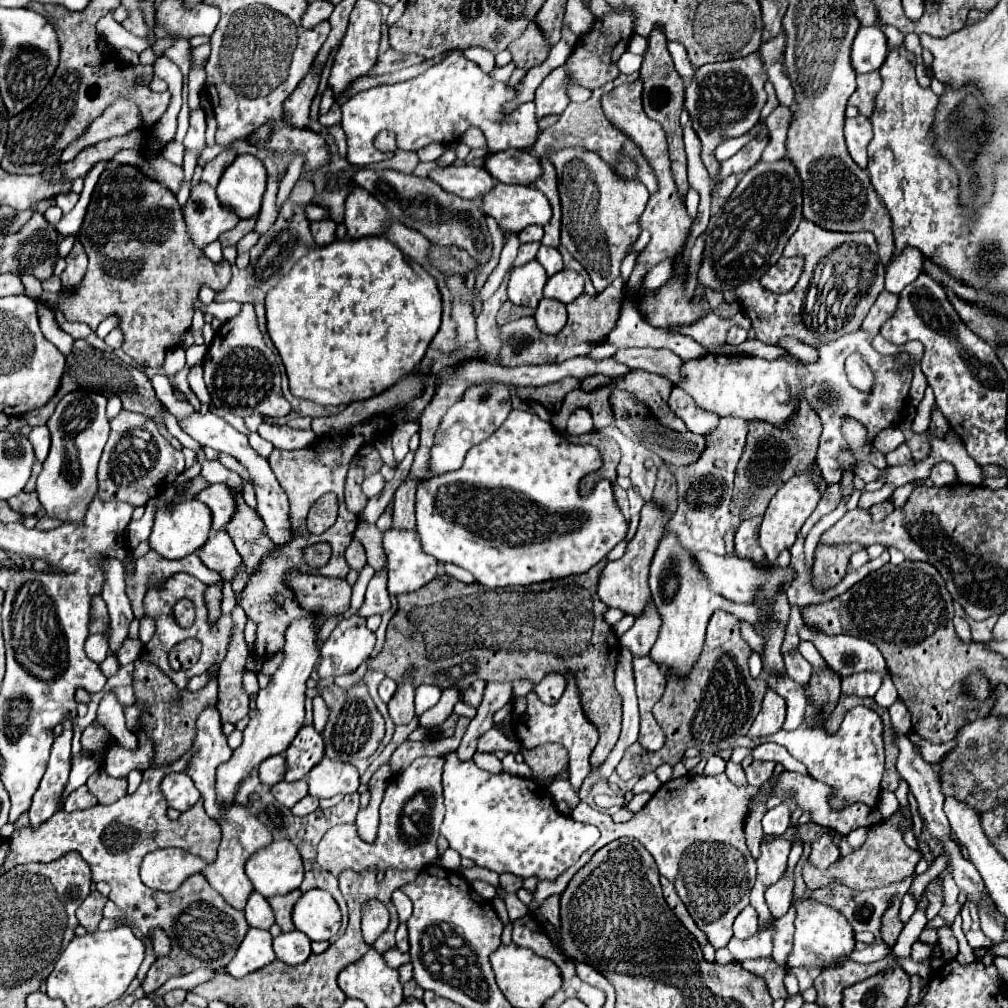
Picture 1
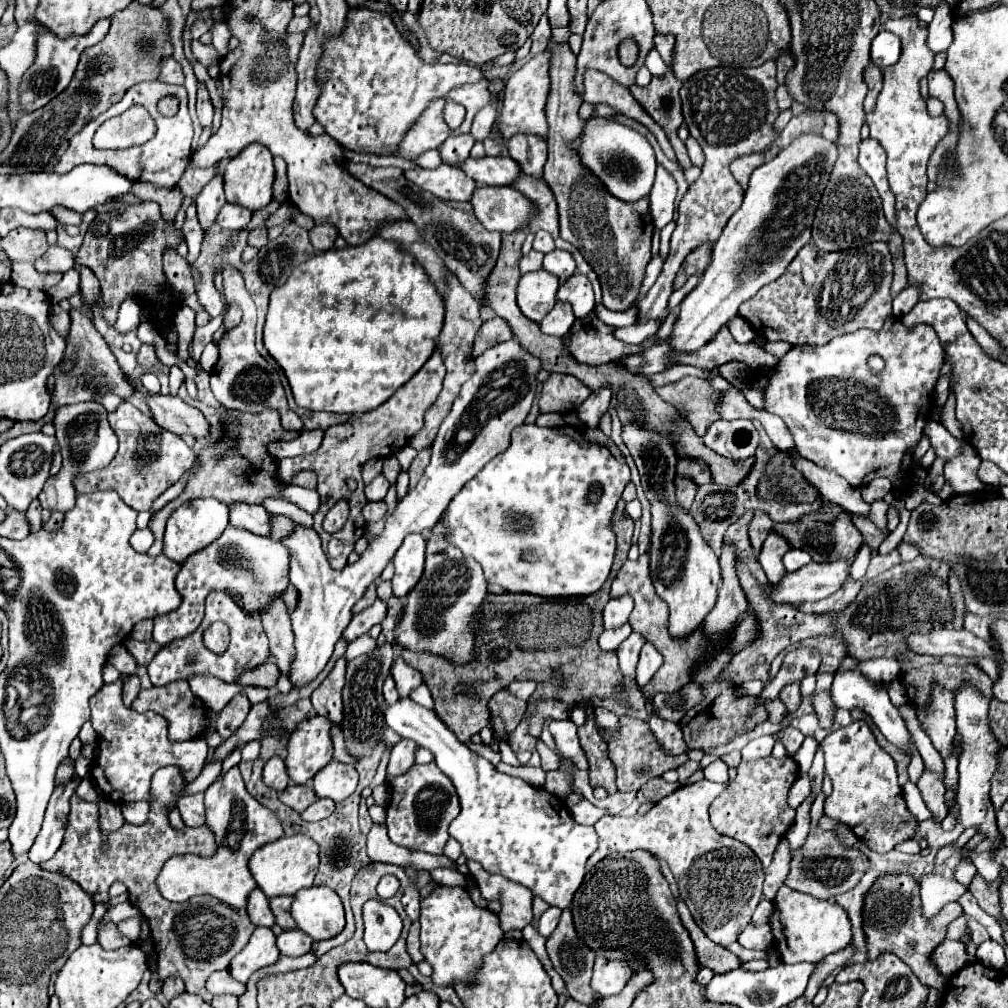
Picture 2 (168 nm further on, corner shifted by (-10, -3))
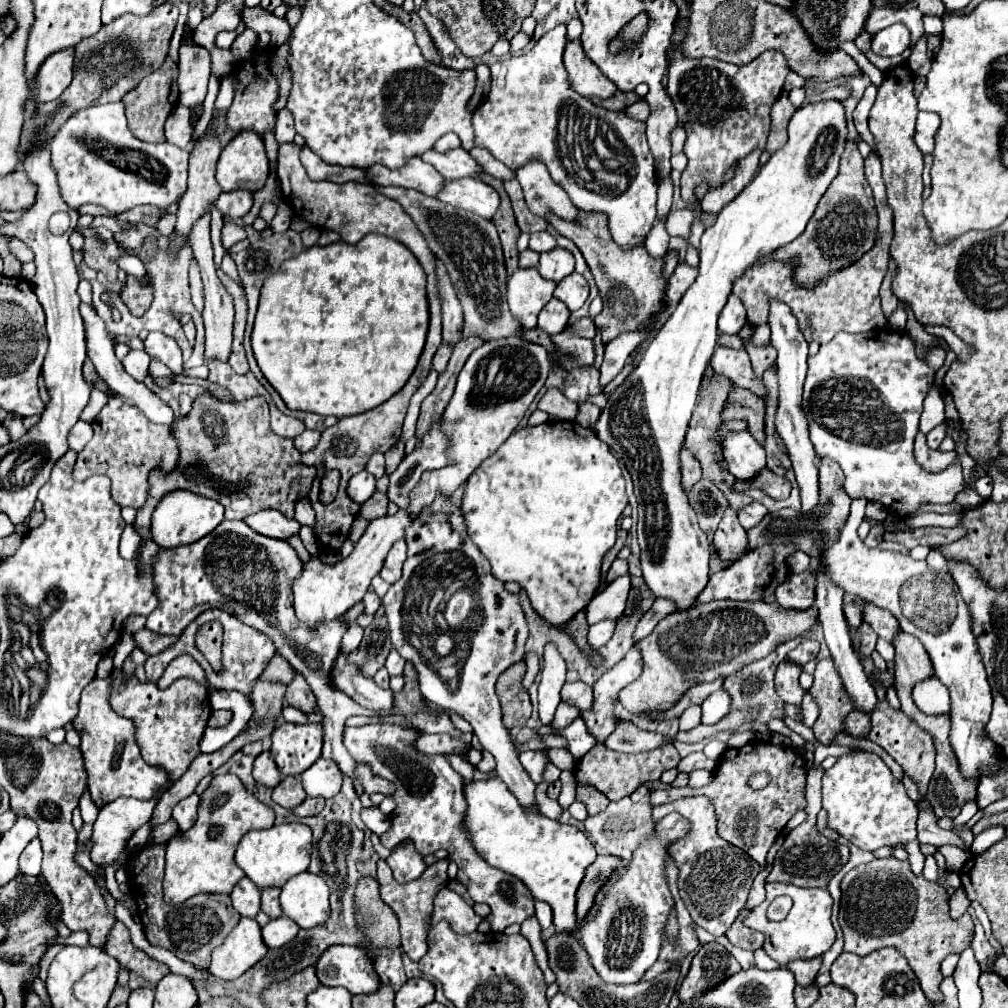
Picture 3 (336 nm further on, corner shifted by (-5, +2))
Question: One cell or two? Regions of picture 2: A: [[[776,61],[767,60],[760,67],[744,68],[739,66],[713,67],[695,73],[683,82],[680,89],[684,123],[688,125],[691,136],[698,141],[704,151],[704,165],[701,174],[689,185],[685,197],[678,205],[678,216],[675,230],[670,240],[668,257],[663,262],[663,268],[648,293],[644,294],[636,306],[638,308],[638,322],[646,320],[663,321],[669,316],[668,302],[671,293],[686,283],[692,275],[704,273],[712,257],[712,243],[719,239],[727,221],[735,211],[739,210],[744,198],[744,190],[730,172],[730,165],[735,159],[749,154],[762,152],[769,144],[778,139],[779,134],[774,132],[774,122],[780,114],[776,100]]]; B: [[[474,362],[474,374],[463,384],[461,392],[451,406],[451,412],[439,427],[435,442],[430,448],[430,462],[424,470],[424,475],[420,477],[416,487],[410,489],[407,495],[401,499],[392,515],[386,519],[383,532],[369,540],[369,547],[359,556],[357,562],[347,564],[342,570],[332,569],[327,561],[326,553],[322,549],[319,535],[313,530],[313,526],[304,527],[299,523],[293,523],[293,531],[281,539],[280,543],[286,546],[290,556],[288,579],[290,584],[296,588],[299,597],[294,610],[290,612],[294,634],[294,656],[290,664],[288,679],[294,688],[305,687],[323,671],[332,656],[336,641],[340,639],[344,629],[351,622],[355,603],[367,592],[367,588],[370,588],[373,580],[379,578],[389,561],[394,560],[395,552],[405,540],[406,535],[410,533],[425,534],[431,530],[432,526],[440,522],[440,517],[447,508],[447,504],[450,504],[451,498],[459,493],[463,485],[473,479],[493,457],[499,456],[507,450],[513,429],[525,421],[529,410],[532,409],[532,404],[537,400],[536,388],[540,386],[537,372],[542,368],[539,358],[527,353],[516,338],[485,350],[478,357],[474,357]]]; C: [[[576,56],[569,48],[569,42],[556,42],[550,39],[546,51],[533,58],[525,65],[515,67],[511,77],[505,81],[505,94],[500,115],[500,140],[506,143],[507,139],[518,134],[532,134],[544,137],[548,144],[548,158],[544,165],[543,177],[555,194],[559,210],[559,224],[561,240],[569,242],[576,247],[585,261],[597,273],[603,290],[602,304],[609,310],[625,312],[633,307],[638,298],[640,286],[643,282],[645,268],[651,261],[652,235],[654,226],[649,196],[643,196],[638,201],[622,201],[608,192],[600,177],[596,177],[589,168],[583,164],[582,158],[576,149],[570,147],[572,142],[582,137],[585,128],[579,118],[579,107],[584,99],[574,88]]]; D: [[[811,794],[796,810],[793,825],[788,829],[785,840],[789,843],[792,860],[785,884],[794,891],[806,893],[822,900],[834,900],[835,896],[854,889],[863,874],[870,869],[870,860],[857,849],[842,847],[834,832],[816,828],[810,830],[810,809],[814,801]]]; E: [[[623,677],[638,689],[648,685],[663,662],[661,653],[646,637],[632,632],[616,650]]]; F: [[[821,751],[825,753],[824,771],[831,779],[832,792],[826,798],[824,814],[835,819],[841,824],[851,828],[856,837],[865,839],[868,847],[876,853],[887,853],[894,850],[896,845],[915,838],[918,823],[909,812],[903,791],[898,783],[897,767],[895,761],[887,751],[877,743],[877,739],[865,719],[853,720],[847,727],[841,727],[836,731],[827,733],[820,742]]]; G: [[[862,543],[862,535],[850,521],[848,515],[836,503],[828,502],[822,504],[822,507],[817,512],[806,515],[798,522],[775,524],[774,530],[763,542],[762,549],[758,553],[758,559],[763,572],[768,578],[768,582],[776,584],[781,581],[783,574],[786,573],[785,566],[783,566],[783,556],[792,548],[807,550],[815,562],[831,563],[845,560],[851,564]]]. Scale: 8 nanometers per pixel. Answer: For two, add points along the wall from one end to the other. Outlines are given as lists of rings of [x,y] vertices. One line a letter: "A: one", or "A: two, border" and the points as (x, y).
A: two, border (711, 243), (706, 242), (698, 245), (685, 257), (675, 274), (673, 280), (674, 289)
B: one
C: two, border (546, 50), (549, 54), (549, 90), (544, 108), (546, 138)
D: two, border (812, 830), (806, 836), (806, 840), (792, 852)
E: two, border (645, 641), (640, 649), (638, 662), (635, 666), (636, 686)
F: one
G: two, border (774, 529), (784, 537), (792, 547)

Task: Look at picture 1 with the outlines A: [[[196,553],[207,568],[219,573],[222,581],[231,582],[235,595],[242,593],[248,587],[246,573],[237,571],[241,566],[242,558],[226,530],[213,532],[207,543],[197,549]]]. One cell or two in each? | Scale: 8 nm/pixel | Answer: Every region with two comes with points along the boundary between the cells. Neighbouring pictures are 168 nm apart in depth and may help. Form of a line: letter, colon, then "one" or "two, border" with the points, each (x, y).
A: one

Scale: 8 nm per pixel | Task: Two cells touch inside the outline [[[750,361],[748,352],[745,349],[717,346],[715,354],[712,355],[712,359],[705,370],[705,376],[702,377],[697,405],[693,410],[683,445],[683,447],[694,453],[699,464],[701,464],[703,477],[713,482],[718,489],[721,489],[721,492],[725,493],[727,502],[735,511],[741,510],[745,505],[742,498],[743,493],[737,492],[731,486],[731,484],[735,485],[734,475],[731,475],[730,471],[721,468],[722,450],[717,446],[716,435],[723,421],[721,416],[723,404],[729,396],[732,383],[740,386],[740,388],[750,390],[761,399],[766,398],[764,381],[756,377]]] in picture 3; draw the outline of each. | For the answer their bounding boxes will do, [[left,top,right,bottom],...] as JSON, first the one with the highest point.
[[709,346,767,399],[683,365,745,511]]

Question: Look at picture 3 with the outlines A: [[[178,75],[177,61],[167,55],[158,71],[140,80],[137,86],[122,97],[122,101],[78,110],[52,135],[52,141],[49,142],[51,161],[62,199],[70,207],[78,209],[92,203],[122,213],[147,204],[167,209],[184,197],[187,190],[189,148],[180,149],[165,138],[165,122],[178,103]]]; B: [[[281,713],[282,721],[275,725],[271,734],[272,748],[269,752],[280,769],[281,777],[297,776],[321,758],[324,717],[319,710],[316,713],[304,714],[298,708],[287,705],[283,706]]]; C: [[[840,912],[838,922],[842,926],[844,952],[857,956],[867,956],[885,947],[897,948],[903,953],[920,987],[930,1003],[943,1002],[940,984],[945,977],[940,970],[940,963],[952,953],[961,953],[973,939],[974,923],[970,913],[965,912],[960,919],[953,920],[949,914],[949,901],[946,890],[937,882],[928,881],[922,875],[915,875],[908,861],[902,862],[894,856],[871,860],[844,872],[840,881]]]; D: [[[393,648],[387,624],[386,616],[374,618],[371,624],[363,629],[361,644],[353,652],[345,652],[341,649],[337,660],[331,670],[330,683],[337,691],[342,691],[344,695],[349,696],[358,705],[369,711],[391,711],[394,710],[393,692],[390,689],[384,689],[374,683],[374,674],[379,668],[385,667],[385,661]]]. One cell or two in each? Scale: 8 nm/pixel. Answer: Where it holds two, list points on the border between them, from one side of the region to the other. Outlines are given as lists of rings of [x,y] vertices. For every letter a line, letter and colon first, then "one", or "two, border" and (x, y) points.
A: two, border (122, 101), (126, 127), (137, 139), (153, 143), (165, 141)
B: two, border (282, 721), (285, 720), (292, 723), (319, 721), (322, 723)
C: one
D: two, border (349, 653), (348, 659), (364, 675), (372, 678)

